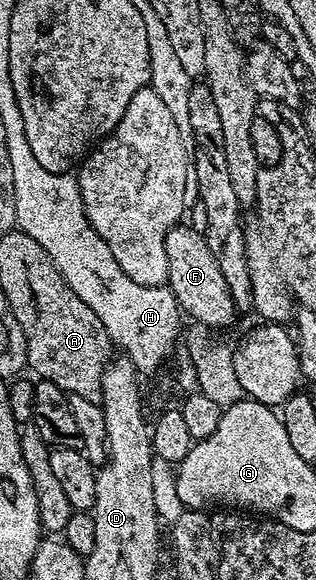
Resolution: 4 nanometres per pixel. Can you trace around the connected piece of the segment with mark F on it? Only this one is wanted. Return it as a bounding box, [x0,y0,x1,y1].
[166,225,238,327]

